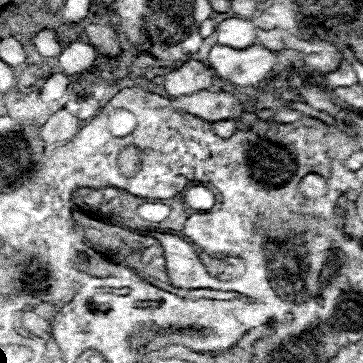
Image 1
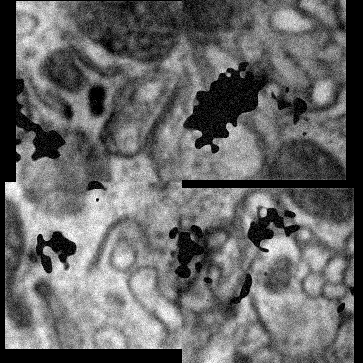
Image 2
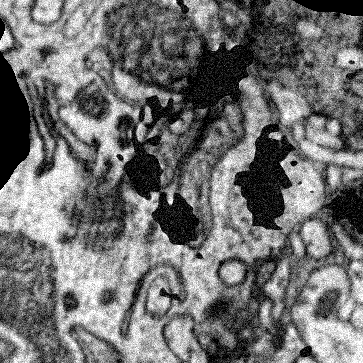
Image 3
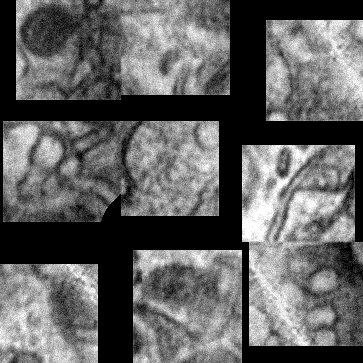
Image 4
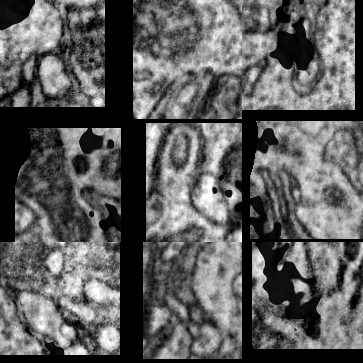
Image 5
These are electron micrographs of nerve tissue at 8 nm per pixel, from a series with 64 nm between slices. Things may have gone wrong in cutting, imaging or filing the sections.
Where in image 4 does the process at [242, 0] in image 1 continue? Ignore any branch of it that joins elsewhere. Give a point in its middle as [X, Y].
[72, 166]

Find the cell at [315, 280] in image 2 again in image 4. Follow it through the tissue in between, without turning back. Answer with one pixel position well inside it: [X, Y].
[51, 186]

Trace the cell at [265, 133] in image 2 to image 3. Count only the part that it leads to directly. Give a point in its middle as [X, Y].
[333, 173]

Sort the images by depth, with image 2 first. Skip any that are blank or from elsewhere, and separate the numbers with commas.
2, 3, 5, 4, 1

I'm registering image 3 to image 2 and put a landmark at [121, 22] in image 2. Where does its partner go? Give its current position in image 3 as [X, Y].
[151, 54]

